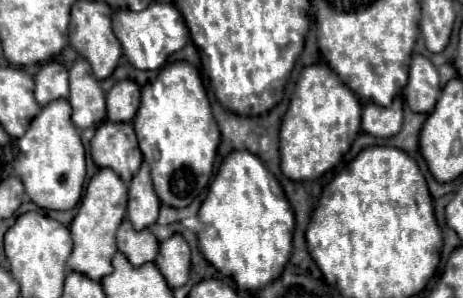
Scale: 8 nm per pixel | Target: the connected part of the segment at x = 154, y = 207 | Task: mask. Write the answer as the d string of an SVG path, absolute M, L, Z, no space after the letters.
M144 161L128 187L128 219L132 221L134 229L146 229L156 223L158 209L160 209L160 199L154 193L150 167Z

